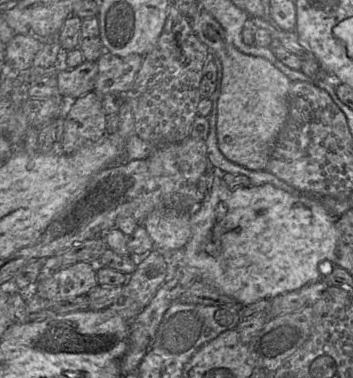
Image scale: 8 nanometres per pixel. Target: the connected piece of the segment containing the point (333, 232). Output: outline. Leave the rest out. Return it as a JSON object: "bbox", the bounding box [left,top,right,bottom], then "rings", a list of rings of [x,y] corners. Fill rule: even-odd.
{"bbox":[165,176,337,306],"rings":[[[221,176],[215,177],[209,194],[201,204],[191,212],[190,217],[191,237],[184,247],[165,253],[168,256],[170,268],[189,267],[196,270],[196,277],[215,285],[224,294],[236,299],[242,306],[250,305],[260,299],[269,299],[291,291],[298,291],[308,283],[313,283],[321,278],[319,264],[328,261],[332,264],[336,259],[337,251],[337,228],[336,218],[334,218],[322,203],[310,195],[294,195],[271,184],[250,186],[248,188],[229,189]]]}

